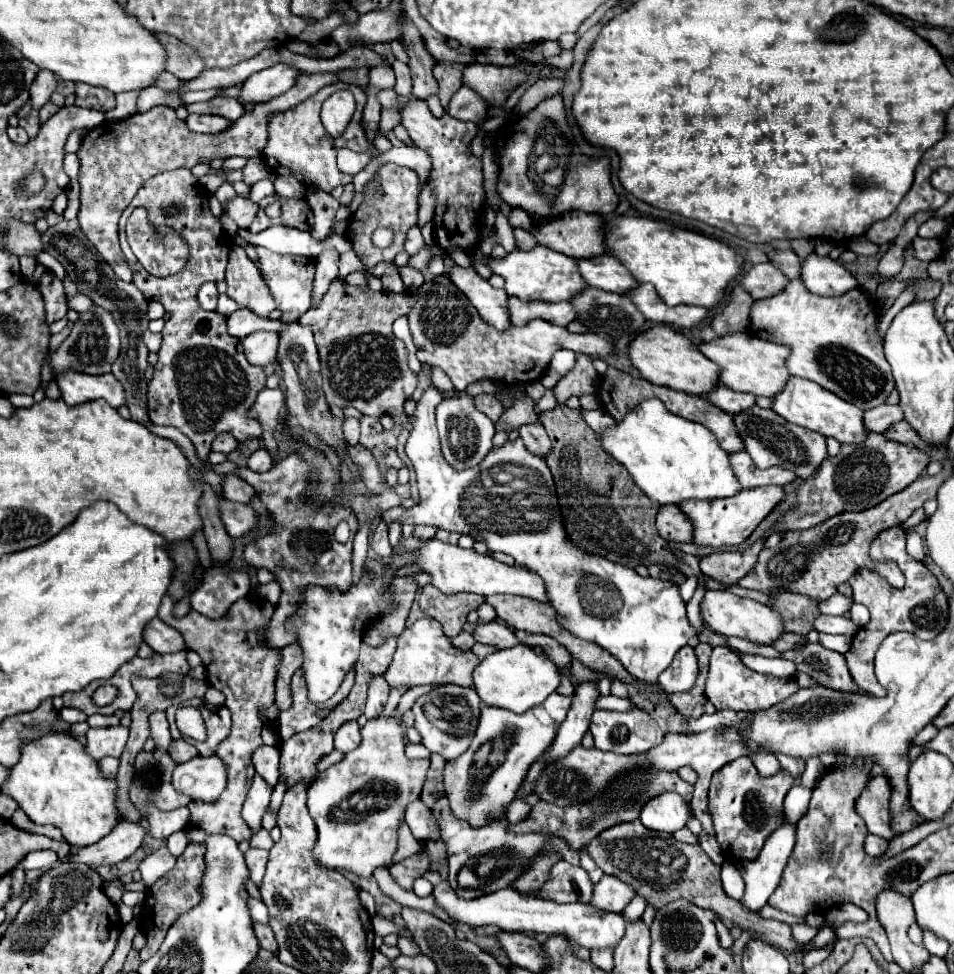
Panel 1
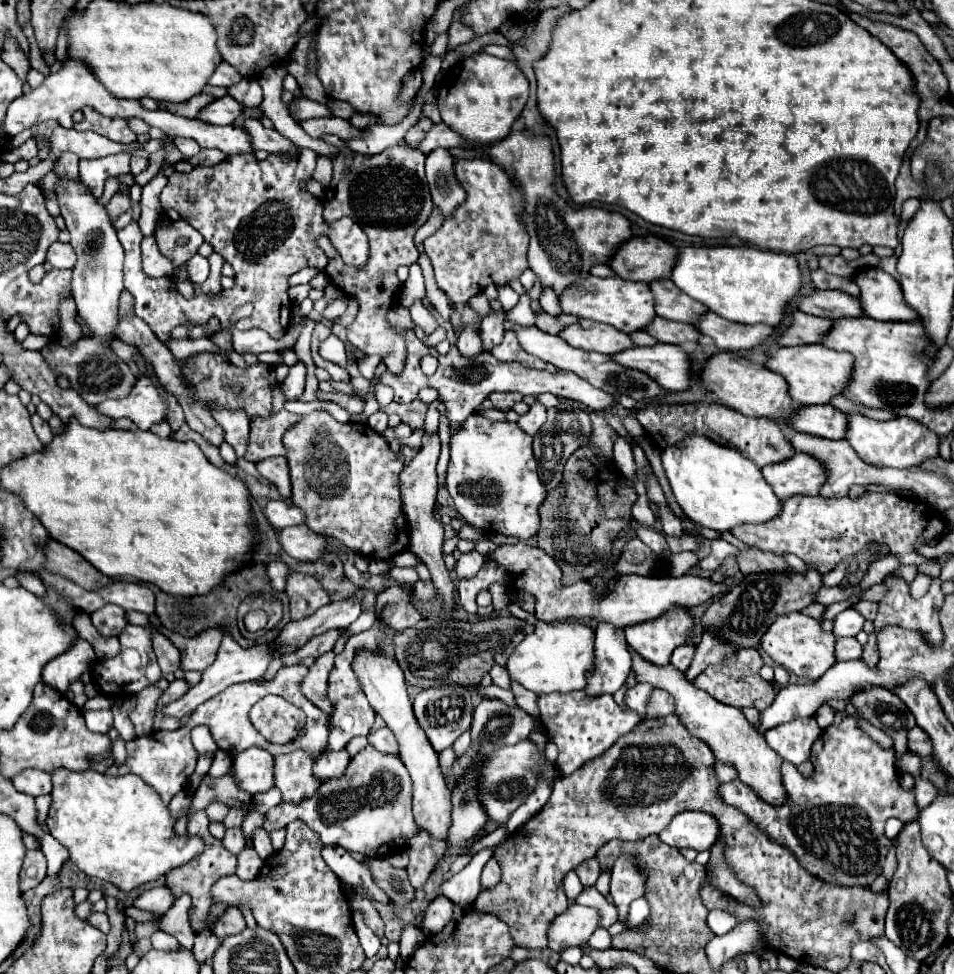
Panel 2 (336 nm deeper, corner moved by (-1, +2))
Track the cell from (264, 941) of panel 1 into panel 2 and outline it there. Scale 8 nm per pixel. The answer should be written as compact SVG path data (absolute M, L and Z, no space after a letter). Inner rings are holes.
M227 908L225 914L221 916L221 920L215 922L215 926L211 928L211 932L213 932L219 940L223 940L223 938L227 938L227 936L231 936L231 934L239 934L245 926L247 926L247 924L245 924L245 920L243 920L241 910L239 910L239 908Z

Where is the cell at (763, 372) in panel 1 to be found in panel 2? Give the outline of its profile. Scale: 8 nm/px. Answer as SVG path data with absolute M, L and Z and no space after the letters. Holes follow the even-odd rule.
M807 344L807 346L793 346L793 348L779 348L767 368L781 374L789 382L789 394L795 404L813 406L813 404L827 404L833 396L845 392L853 376L853 356L847 352L831 350L823 344Z

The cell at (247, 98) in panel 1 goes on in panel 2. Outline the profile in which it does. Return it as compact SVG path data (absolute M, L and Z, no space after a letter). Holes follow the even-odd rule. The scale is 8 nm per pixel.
M225 96L225 98L213 100L209 106L205 106L201 110L201 114L197 114L197 120L209 122L213 126L225 126L225 124L235 122L241 116L241 110L243 110L243 106L237 100L233 100L231 96Z

